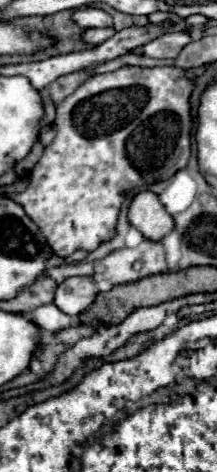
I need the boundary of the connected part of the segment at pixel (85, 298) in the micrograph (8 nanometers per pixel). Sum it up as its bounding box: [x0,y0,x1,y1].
[54,276,98,316]

